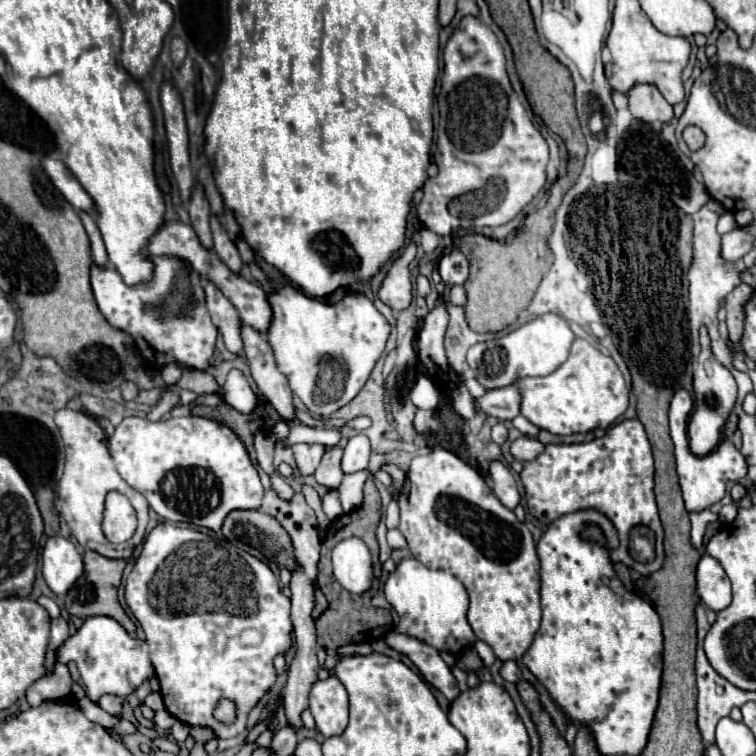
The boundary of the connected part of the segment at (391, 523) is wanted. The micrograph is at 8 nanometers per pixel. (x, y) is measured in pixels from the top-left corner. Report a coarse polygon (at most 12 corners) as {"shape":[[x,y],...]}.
{"shape":[[394,497],[386,509],[386,527],[394,529],[400,523],[400,509]]}

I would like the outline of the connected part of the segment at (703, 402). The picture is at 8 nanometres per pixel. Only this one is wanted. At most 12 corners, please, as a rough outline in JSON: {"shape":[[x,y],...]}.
{"shape":[[706,325],[694,363],[694,455],[722,441],[736,405],[732,373],[716,361]]}

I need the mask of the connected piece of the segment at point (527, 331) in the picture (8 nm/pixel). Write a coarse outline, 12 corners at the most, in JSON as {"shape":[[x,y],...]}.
{"shape":[[546,313],[474,345],[468,365],[484,389],[552,373],[574,333]]}

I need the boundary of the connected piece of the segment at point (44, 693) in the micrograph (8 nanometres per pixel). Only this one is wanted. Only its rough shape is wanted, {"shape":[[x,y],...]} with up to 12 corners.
{"shape":[[56,663],[50,677],[40,677],[26,689],[30,707],[70,693],[72,677]]}

